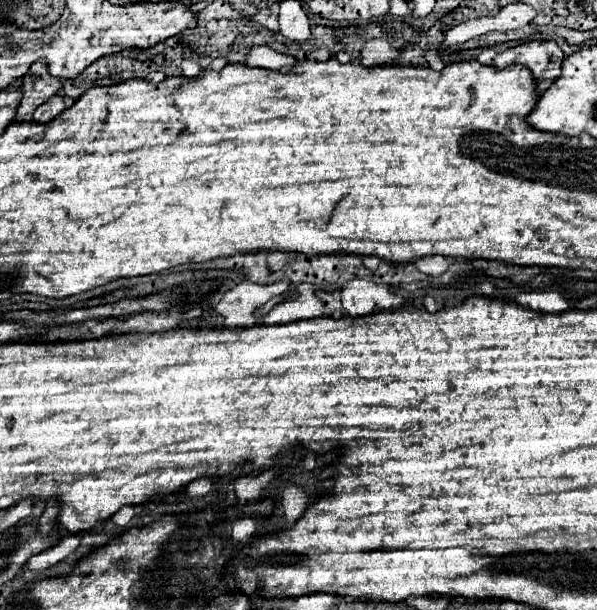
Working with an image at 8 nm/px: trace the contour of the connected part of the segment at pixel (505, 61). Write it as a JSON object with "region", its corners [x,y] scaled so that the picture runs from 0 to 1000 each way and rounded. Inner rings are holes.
{"region":[[[886,67],[829,90],[826,107],[832,113],[846,113],[866,103],[879,107],[889,116],[906,156],[913,149],[910,139],[926,136],[940,123],[940,100],[943,84],[930,67]]]}

